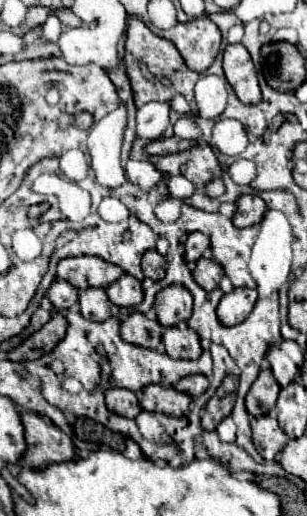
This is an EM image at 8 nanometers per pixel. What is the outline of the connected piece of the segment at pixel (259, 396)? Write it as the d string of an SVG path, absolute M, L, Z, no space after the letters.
M262 369L258 379L252 383L248 395L246 395L246 409L250 415L254 417L262 417L266 413L272 411L272 407L276 405L280 393L280 385L274 379L270 369Z

